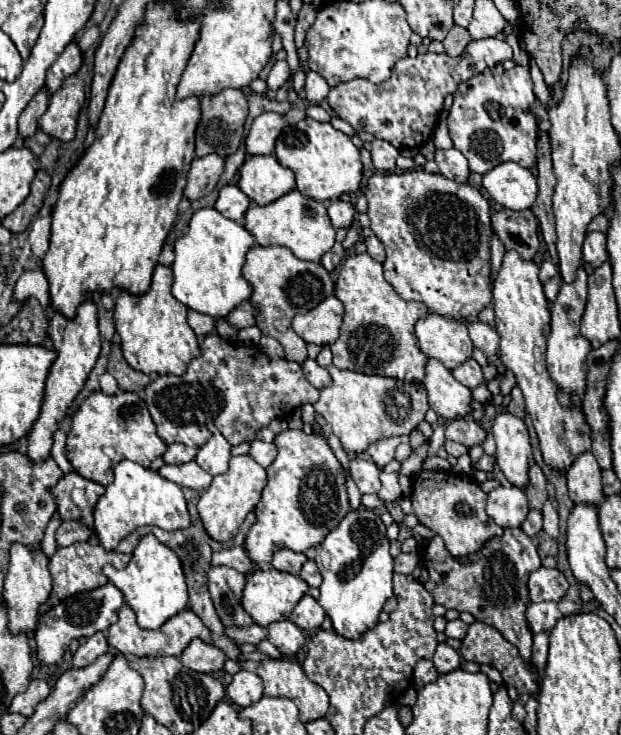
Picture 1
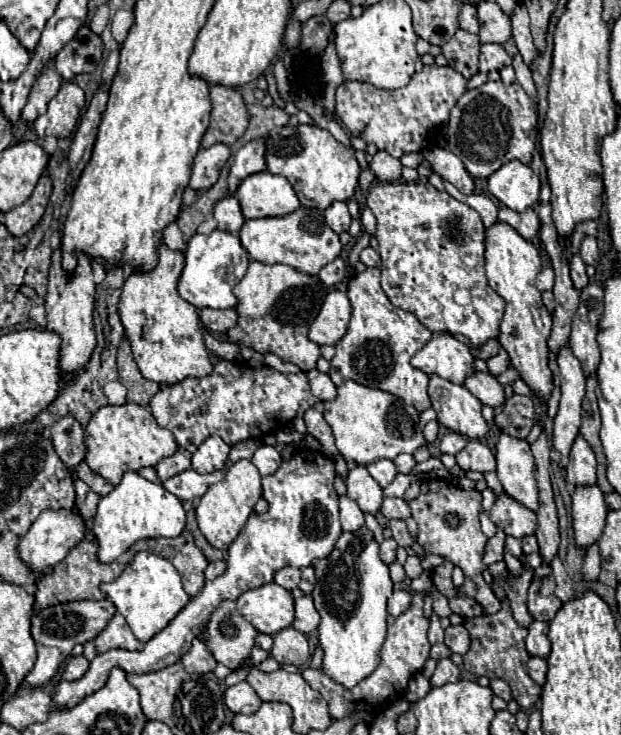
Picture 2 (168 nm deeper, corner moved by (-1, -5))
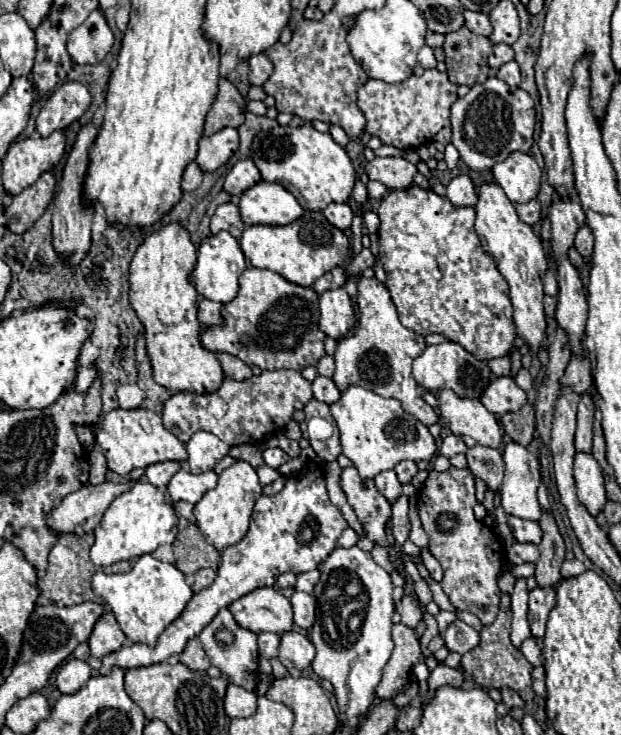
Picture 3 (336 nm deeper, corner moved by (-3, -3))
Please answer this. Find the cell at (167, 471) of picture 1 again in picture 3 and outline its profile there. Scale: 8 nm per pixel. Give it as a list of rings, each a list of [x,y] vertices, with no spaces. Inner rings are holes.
[[[180,470],[172,476],[172,480],[168,482],[166,490],[172,502],[190,502],[196,504],[208,490],[212,490],[216,486],[218,476],[214,472],[204,472],[204,474],[192,474],[186,470]]]

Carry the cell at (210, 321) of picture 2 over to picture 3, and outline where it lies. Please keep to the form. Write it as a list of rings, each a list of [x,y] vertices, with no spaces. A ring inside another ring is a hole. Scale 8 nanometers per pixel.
[[[202,298],[202,300],[200,300],[200,304],[198,304],[198,320],[200,320],[202,324],[206,324],[206,326],[222,324],[220,310],[222,310],[222,304]]]

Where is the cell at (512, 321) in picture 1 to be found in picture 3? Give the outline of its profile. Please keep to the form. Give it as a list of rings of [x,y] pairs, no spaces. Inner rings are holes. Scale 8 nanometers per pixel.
[[[484,182],[478,190],[476,204],[476,234],[486,252],[490,252],[498,264],[498,270],[506,278],[510,286],[510,300],[514,306],[514,322],[518,336],[530,346],[530,350],[540,348],[546,332],[546,316],[544,316],[544,288],[542,276],[548,270],[546,254],[542,248],[542,240],[534,234],[532,226],[520,222],[514,204],[506,198],[504,190],[494,182]]]

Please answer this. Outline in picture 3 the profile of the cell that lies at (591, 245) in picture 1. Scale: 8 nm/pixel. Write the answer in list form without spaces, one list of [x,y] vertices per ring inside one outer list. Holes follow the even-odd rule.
[[[586,224],[580,226],[580,230],[576,232],[576,236],[574,236],[574,248],[576,248],[584,258],[588,258],[588,256],[592,254],[594,238],[592,238],[592,232],[590,232],[590,228],[588,228]]]

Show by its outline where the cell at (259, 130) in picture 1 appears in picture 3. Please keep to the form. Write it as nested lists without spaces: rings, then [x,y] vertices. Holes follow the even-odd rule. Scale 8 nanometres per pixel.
[[[240,160],[234,164],[234,168],[228,172],[224,180],[224,192],[230,196],[240,196],[248,188],[252,188],[256,182],[260,182],[262,176],[252,160]]]

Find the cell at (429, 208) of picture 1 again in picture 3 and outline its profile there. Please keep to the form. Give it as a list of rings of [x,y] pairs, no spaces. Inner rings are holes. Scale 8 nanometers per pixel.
[[[410,186],[408,190],[390,190],[380,202],[378,216],[380,260],[386,270],[386,286],[398,308],[400,322],[422,336],[432,332],[442,334],[480,360],[508,356],[516,340],[508,284],[498,272],[494,258],[482,248],[478,234],[474,232],[474,208],[456,208],[446,196],[422,190],[420,186]]]

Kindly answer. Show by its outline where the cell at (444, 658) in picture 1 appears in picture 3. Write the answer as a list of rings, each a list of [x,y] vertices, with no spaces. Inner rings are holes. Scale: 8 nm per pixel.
[[[446,664],[436,666],[436,670],[432,670],[430,672],[430,678],[428,678],[428,686],[430,688],[440,688],[440,686],[460,688],[462,682],[464,682],[464,676],[456,668],[450,668]]]

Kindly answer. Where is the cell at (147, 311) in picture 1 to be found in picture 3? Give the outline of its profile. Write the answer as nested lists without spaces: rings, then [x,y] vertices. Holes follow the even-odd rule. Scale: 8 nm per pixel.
[[[170,222],[168,226],[152,232],[138,246],[130,264],[130,304],[146,328],[146,350],[152,360],[154,380],[172,392],[210,394],[212,390],[220,388],[224,372],[216,356],[204,350],[200,344],[200,322],[196,318],[198,292],[190,282],[192,266],[196,266],[196,246],[192,244],[188,230],[180,222]]]

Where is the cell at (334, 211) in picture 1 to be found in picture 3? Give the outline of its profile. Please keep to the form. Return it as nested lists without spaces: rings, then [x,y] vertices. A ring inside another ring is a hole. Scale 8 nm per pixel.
[[[330,204],[326,210],[324,210],[324,216],[326,220],[340,228],[340,230],[346,230],[350,228],[350,222],[352,222],[352,210],[348,204]]]

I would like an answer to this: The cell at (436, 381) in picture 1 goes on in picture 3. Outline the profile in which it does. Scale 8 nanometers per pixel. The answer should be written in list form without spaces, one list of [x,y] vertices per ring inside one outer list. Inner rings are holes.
[[[452,390],[438,394],[438,410],[442,422],[454,436],[472,438],[474,444],[498,448],[502,442],[502,426],[492,412],[484,410],[480,400],[458,398]]]

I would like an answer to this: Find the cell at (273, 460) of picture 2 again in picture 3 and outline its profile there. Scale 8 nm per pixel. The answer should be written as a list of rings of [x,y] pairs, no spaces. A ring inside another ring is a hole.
[[[266,448],[262,454],[264,454],[264,460],[266,460],[266,464],[270,468],[278,468],[278,466],[282,466],[282,464],[286,464],[290,460],[288,454],[282,452],[280,448]]]

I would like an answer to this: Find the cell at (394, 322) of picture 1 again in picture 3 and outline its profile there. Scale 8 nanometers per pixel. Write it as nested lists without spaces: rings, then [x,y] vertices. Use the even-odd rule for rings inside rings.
[[[360,278],[358,280],[358,326],[350,332],[348,338],[340,342],[340,346],[334,352],[336,360],[336,372],[334,372],[334,384],[340,392],[344,392],[348,386],[358,384],[366,390],[372,390],[384,398],[396,398],[402,402],[404,412],[412,414],[416,420],[420,420],[424,426],[432,426],[438,422],[438,414],[432,406],[428,406],[422,400],[422,394],[426,392],[412,376],[412,362],[416,356],[420,356],[426,350],[424,336],[404,328],[398,320],[396,306],[390,298],[388,288],[378,282],[376,278]]]

